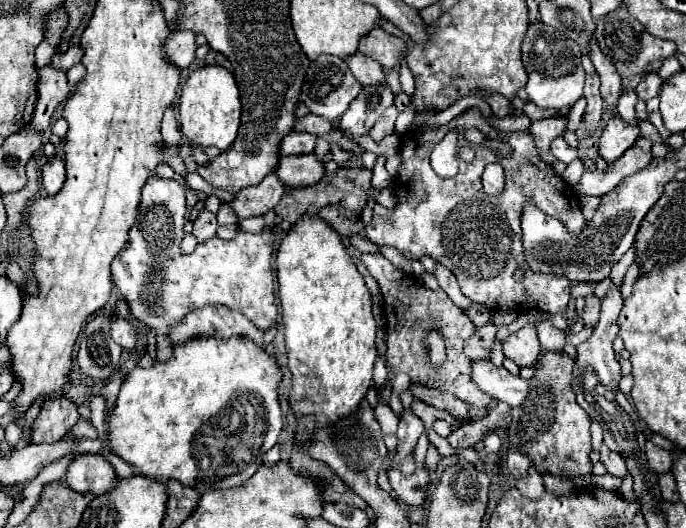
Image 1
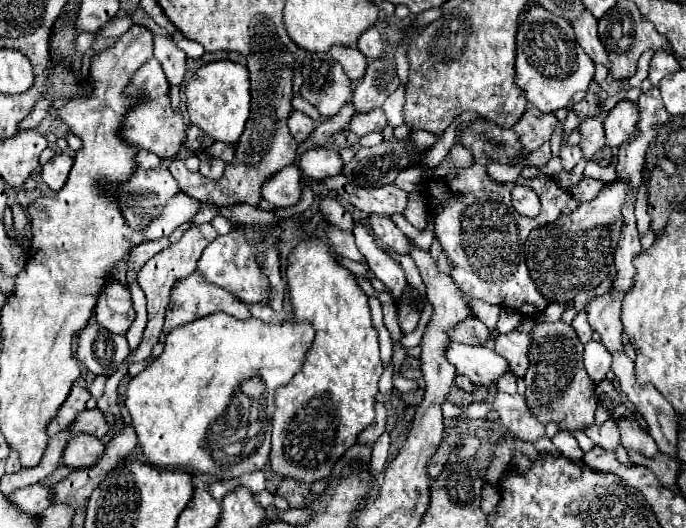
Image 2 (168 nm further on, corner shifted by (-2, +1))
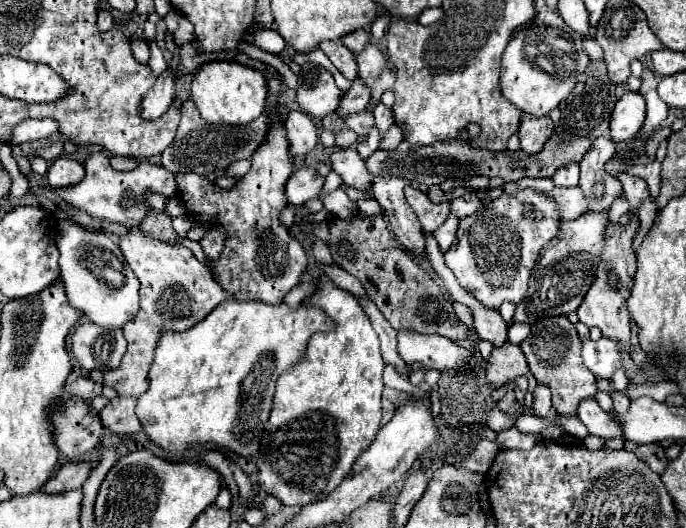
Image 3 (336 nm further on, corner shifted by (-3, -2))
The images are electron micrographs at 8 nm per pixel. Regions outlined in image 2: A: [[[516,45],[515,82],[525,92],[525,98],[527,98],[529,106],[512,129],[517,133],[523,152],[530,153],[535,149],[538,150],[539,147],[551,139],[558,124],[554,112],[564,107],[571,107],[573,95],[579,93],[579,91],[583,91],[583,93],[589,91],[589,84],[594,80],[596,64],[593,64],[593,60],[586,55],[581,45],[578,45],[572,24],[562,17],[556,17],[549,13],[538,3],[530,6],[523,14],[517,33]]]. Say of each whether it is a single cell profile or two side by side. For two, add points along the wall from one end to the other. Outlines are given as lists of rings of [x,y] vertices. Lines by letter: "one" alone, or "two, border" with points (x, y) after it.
A: two, border (529, 105), (536, 106), (543, 112), (553, 113)

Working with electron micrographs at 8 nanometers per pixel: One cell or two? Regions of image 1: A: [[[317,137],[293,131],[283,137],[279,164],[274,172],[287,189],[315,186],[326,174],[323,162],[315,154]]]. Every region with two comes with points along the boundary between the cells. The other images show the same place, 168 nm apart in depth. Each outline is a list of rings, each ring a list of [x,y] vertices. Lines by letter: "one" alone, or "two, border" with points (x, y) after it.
A: two, border (312, 153), (302, 152), (282, 156)

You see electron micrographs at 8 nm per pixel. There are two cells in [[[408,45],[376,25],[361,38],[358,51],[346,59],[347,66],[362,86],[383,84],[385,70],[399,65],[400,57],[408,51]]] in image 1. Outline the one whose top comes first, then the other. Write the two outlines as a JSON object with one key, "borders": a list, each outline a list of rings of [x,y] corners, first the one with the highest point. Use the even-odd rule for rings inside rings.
{"borders":[[[[376,25],[359,41],[358,52],[375,60],[382,69],[391,69],[399,65],[400,57],[408,51],[408,43],[401,38],[388,34]]],[[[358,51],[346,59],[351,74],[361,83],[362,86],[379,85],[385,82],[385,70],[382,66]]]]}

